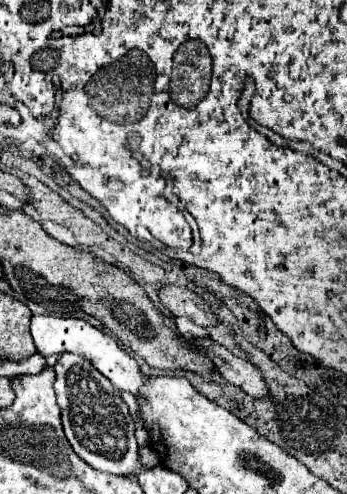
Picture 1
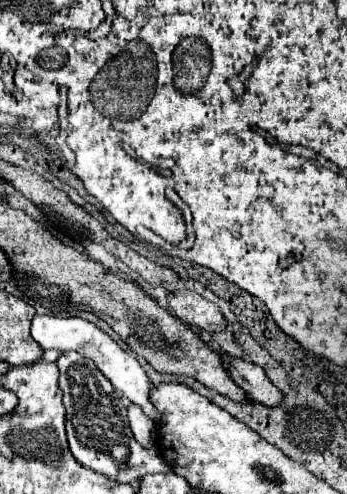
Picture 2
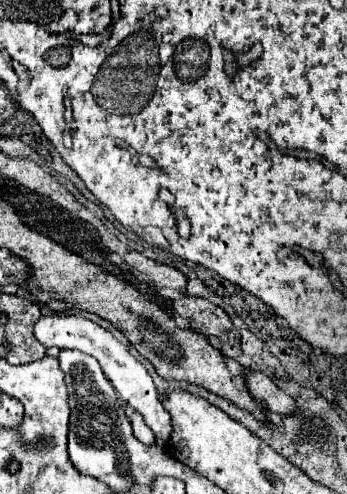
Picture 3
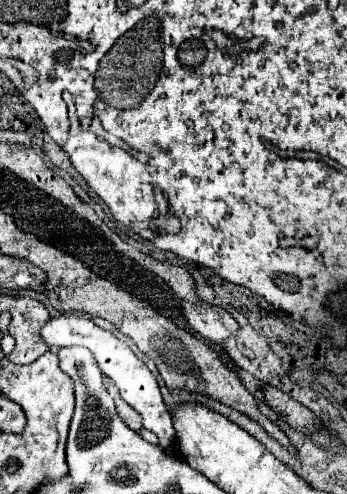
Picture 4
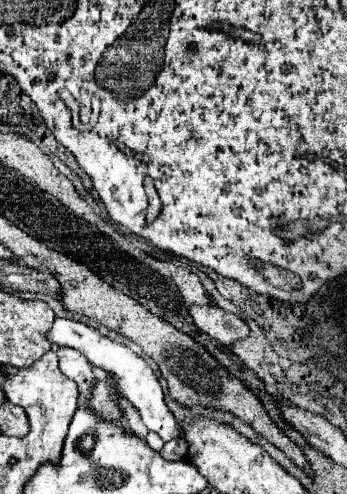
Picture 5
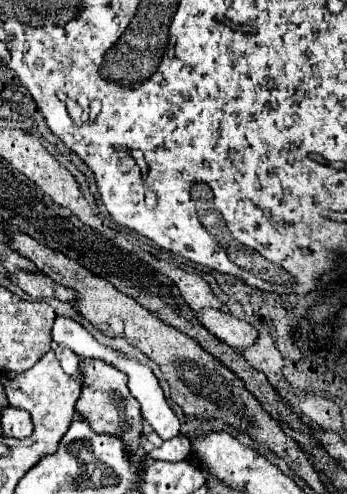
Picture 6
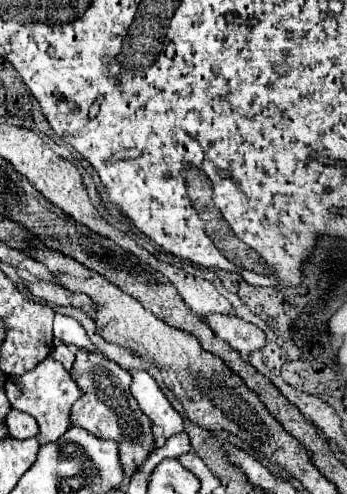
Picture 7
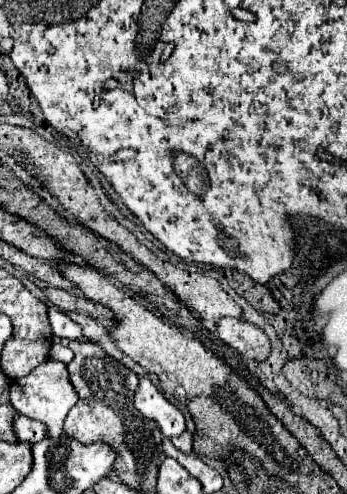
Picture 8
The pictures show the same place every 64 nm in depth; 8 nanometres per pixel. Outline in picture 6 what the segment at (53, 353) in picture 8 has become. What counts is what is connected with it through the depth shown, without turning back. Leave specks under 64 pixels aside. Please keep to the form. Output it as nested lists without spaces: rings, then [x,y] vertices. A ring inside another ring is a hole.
[[[56,348],[56,356],[62,364],[62,370],[68,376],[76,376],[82,378],[82,370],[80,370],[80,358],[70,350],[70,348]]]

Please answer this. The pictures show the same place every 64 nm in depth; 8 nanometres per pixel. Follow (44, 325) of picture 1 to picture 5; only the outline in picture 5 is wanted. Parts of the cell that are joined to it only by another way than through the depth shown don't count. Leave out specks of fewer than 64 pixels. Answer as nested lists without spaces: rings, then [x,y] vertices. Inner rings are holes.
[[[56,318],[52,328],[48,330],[48,340],[50,344],[56,344],[56,346],[70,346],[70,348],[76,348],[76,350],[82,350],[84,354],[88,354],[88,360],[102,368],[104,372],[112,374],[112,378],[116,380],[116,388],[120,392],[120,396],[124,396],[136,410],[138,414],[142,416],[144,424],[148,426],[148,430],[156,432],[164,442],[168,440],[174,440],[180,436],[180,426],[176,422],[176,418],[172,416],[172,412],[168,410],[166,402],[164,402],[164,396],[162,396],[162,386],[158,382],[158,378],[154,376],[152,368],[144,362],[144,358],[136,356],[130,348],[126,348],[124,344],[120,342],[114,342],[106,336],[102,336],[96,328],[84,324],[84,322],[78,322],[78,320],[72,320],[72,318]]]

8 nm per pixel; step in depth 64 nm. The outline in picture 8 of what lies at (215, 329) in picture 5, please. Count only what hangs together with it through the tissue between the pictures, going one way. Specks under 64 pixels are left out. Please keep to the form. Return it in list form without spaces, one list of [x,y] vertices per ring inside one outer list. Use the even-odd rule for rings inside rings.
[[[222,318],[216,322],[216,334],[244,360],[264,360],[270,352],[270,340],[264,330],[246,320]]]

